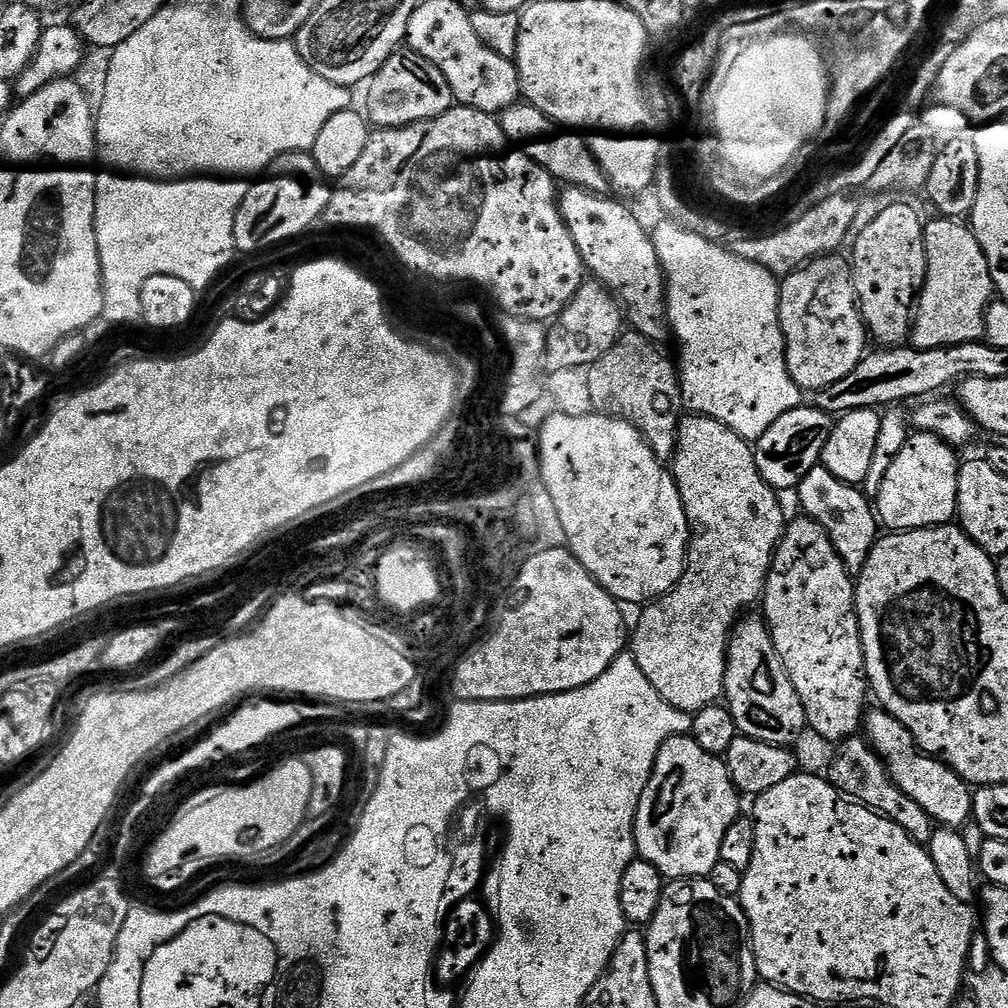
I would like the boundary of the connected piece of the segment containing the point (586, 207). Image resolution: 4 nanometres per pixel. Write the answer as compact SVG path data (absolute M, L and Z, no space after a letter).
M565 187L559 193L560 214L570 234L574 238L574 246L578 246L578 254L582 258L585 269L592 272L597 281L603 284L607 291L616 297L622 305L623 315L633 329L653 342L660 342L664 332L666 336L666 313L664 310L664 271L658 262L656 248L652 245L649 229L640 225L640 220L632 216L632 212L624 204L618 204L614 200L606 200L600 194L585 191L584 188Z

